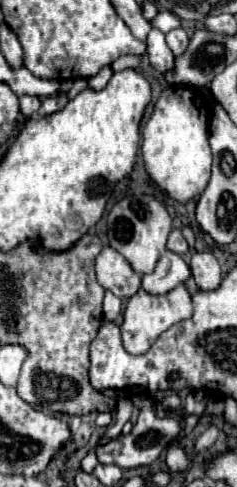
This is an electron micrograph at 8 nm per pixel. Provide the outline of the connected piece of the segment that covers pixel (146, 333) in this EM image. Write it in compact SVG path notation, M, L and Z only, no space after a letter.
M177 285L175 289L171 289L169 293L163 293L163 295L151 295L145 289L139 289L133 297L129 297L123 317L125 317L125 321L121 325L123 347L133 355L141 355L155 343L159 333L163 333L171 325L191 317L191 295L185 289L185 285Z

